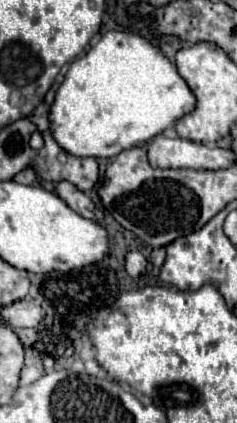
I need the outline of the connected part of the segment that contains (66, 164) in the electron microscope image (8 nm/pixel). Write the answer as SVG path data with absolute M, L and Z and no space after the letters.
M44 132L44 148L36 150L32 156L32 166L38 176L46 182L60 182L68 180L82 192L92 192L98 186L100 172L96 158L78 158L62 150L50 132Z

